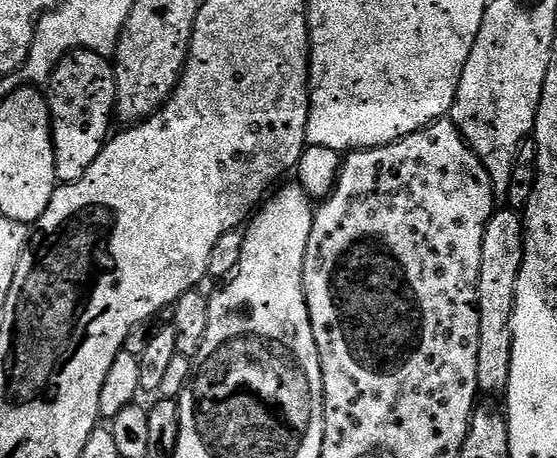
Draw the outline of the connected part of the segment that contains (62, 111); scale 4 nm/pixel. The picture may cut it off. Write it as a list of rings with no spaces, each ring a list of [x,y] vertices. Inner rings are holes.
[[[71,51],[60,59],[47,83],[57,181],[58,184],[74,183],[95,165],[95,157],[99,157],[110,138],[109,126],[115,123],[117,86],[113,64],[106,56],[94,51]]]

